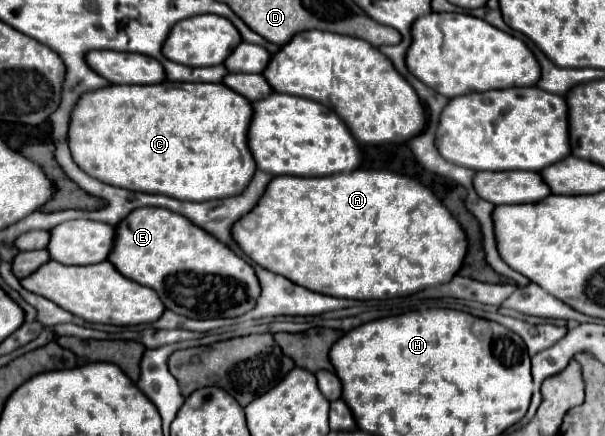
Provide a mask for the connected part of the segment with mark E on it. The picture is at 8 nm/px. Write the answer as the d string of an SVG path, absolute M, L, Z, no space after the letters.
M141 207L125 217L115 227L115 231L117 237L109 261L117 265L125 277L137 281L139 285L155 289L167 309L191 319L213 319L239 317L257 305L261 283L257 281L255 269L245 259L235 255L227 245L217 241L217 237L209 237L209 233L203 229L197 229L197 225L193 225L187 217L181 217L179 213L167 211L163 207Z

